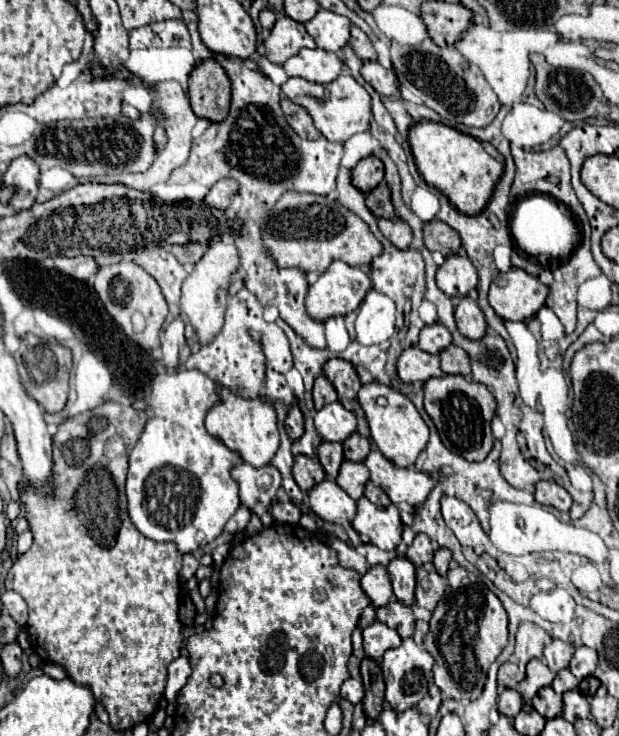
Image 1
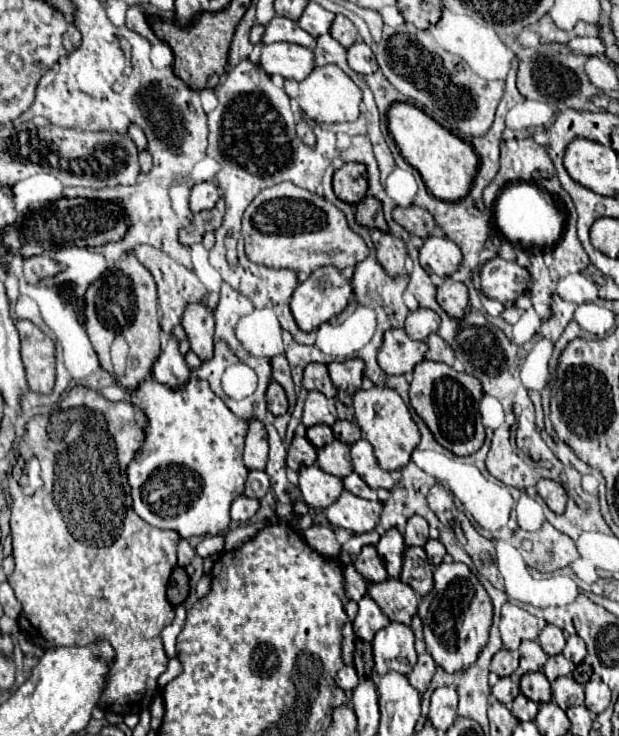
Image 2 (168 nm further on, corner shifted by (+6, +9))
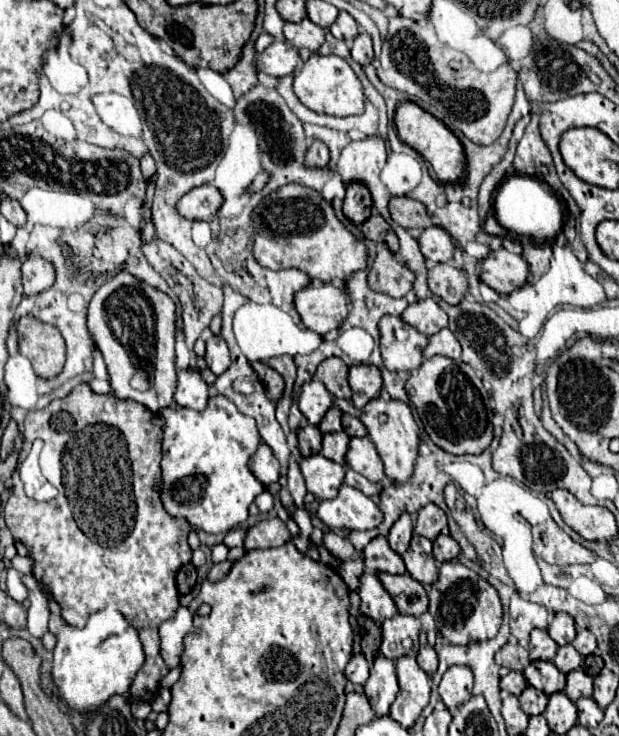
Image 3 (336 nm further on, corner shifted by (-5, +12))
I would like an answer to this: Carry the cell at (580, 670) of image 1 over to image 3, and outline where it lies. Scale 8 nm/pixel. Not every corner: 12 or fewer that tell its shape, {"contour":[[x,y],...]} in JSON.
{"contour":[[580,630],[574,646],[582,656],[596,650],[596,638],[590,630]]}

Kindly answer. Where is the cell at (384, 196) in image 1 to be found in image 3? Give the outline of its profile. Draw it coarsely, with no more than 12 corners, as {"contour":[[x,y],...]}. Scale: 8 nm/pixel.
{"contour":[[378,212],[362,224],[366,238],[398,252],[396,234]]}

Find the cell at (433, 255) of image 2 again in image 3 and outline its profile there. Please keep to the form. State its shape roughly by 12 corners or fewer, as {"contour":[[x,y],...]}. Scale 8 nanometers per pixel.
{"contour":[[438,226],[426,228],[420,250],[426,260],[450,262],[456,244]]}

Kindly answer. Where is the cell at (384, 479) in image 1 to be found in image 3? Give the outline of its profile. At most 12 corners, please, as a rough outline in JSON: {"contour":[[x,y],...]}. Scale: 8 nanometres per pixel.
{"contour":[[368,436],[350,440],[346,462],[374,484],[386,478]]}

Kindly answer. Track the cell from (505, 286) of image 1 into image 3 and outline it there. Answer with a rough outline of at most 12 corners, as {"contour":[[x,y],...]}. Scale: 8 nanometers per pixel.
{"contour":[[506,248],[480,264],[480,280],[504,296],[528,282],[528,262]]}

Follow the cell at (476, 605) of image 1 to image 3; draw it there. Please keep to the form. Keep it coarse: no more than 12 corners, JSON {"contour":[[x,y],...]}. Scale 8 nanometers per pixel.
{"contour":[[456,558],[428,598],[450,644],[496,636],[496,588]]}

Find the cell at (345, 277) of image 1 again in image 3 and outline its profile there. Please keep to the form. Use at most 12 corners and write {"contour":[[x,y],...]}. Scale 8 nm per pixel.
{"contour":[[306,286],[294,296],[302,324],[324,336],[346,320],[344,288]]}

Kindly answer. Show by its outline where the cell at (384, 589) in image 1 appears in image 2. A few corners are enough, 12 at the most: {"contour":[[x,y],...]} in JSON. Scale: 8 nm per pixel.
{"contour":[[365,545],[353,565],[365,581],[389,577],[373,545]]}

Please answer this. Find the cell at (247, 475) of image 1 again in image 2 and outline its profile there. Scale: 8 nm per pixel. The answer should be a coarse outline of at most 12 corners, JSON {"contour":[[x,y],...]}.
{"contour":[[251,471],[245,495],[263,499],[269,491],[269,475]]}

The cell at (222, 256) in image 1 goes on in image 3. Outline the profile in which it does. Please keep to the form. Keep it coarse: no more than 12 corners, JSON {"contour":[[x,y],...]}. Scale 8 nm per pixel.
{"contour":[[222,336],[206,340],[206,364],[220,376],[230,366],[228,344]]}

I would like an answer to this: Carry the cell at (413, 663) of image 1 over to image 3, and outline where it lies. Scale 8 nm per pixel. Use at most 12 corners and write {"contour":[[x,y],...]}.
{"contour":[[396,614],[382,622],[382,654],[388,660],[414,654],[402,640],[420,636],[416,616]]}

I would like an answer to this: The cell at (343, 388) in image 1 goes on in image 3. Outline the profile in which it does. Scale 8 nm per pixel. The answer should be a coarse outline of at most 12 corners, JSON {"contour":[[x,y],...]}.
{"contour":[[372,364],[352,366],[352,402],[364,408],[380,396],[382,376]]}

